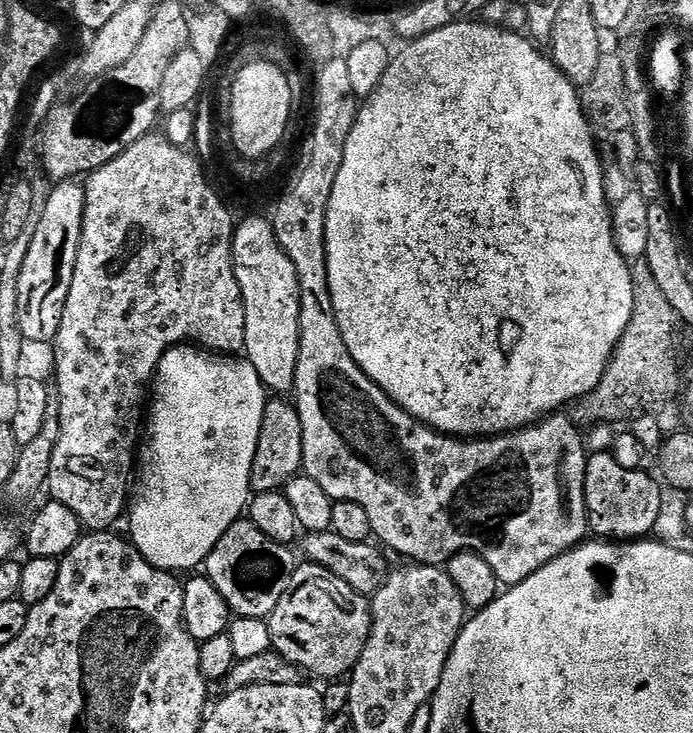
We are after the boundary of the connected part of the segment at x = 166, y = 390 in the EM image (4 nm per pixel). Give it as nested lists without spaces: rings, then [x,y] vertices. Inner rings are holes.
[[[185,342],[172,348],[160,360],[156,367],[154,387],[150,392],[150,407],[146,412],[146,443],[142,448],[142,459],[138,464],[138,479],[134,484],[134,499],[127,513],[130,539],[148,561],[156,568],[163,568],[173,574],[180,574],[183,568],[196,568],[207,561],[208,555],[214,550],[216,543],[230,530],[230,526],[245,515],[250,504],[252,492],[252,467],[260,441],[260,431],[264,425],[264,407],[268,405],[264,383],[258,378],[258,370],[246,358],[236,354],[217,354],[200,346]]]

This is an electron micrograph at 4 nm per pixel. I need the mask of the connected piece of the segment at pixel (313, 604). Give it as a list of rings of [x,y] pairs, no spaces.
[[[316,562],[301,563],[292,582],[295,587],[270,617],[272,648],[282,659],[305,673],[347,677],[360,661],[372,632],[369,597],[363,592],[355,592],[342,578],[326,574]]]

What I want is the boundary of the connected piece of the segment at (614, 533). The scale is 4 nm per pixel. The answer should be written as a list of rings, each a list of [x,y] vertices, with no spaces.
[[[598,452],[588,458],[588,468],[584,472],[584,497],[591,531],[612,542],[631,542],[655,533],[652,531],[664,508],[659,486],[644,472],[623,468],[608,452]]]

